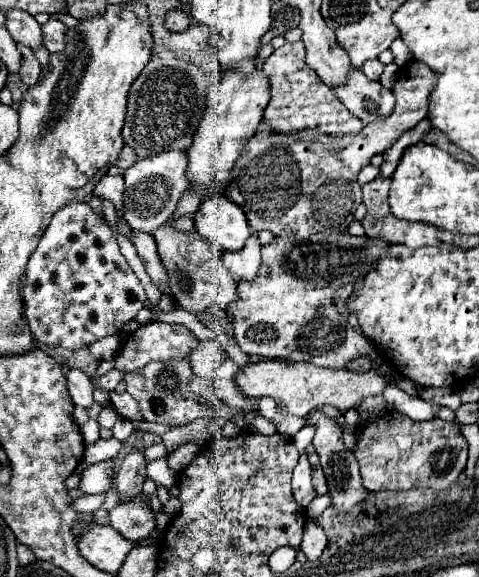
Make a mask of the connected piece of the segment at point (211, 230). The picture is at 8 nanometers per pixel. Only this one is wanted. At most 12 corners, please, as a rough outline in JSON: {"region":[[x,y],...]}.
{"region":[[214,194],[194,214],[194,228],[224,252],[250,236],[244,212]]}

